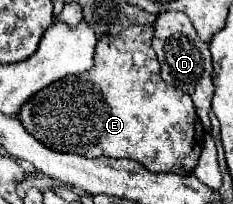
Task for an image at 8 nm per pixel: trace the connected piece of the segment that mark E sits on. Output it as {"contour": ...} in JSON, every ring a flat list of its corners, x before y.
{"contour":[[131,26,117,36,101,36,95,46,95,66,89,72,61,78,39,90,23,104,19,112,21,124,33,138,57,152,75,152,87,158,131,158,151,172,191,174,203,148,203,126,195,114,191,96,161,80,159,62,151,48,151,36,153,26]]}

